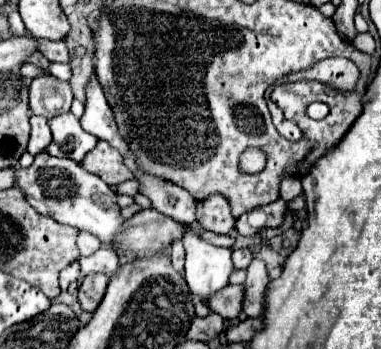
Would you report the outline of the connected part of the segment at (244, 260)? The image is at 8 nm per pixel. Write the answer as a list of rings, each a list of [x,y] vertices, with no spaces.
[[[248,247],[234,249],[232,251],[232,261],[234,261],[236,269],[246,269],[250,265],[250,261],[252,261],[252,251]]]

